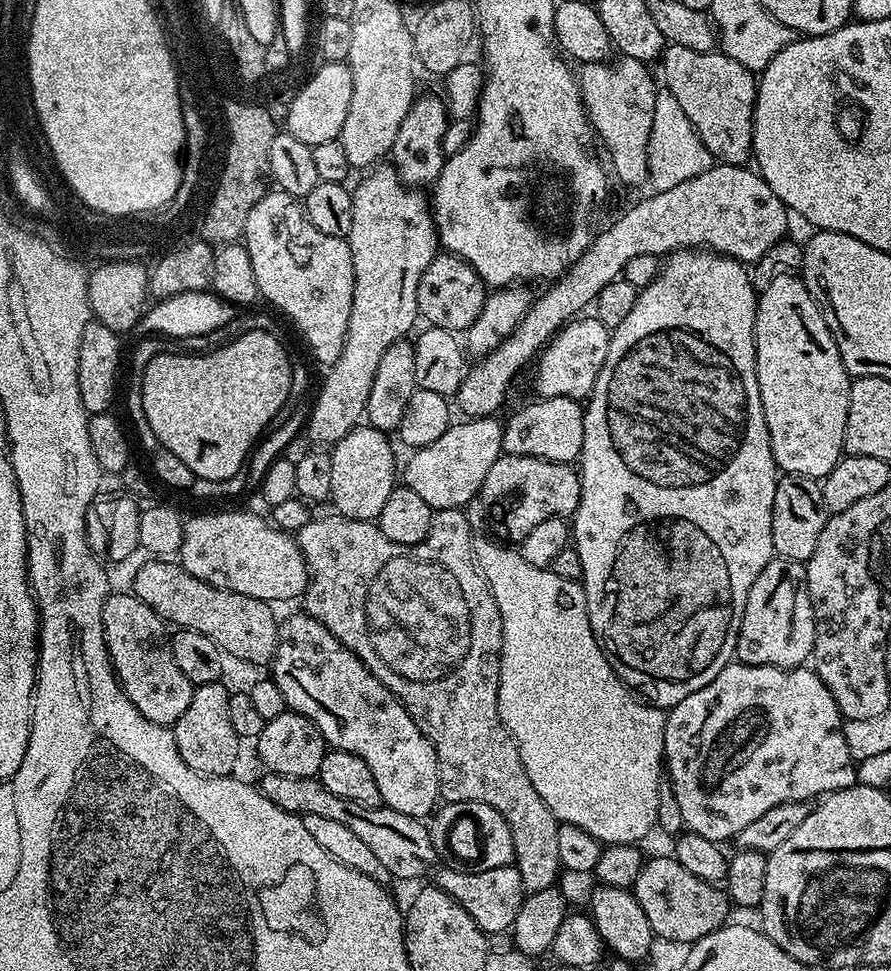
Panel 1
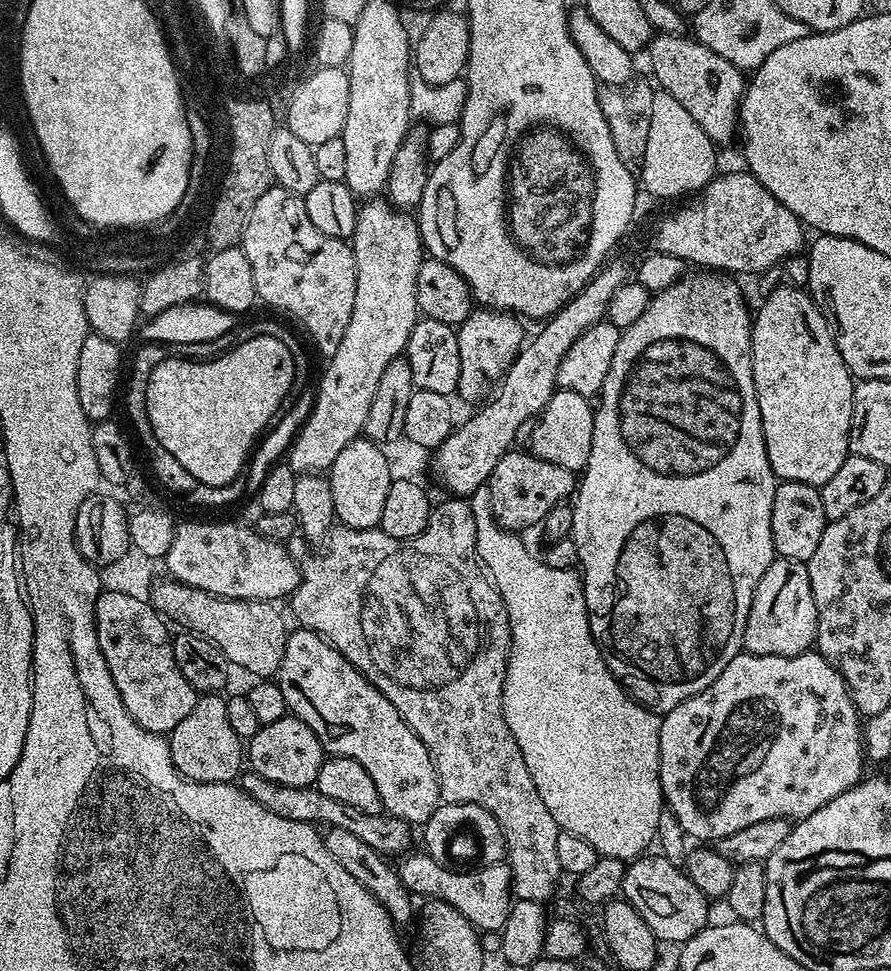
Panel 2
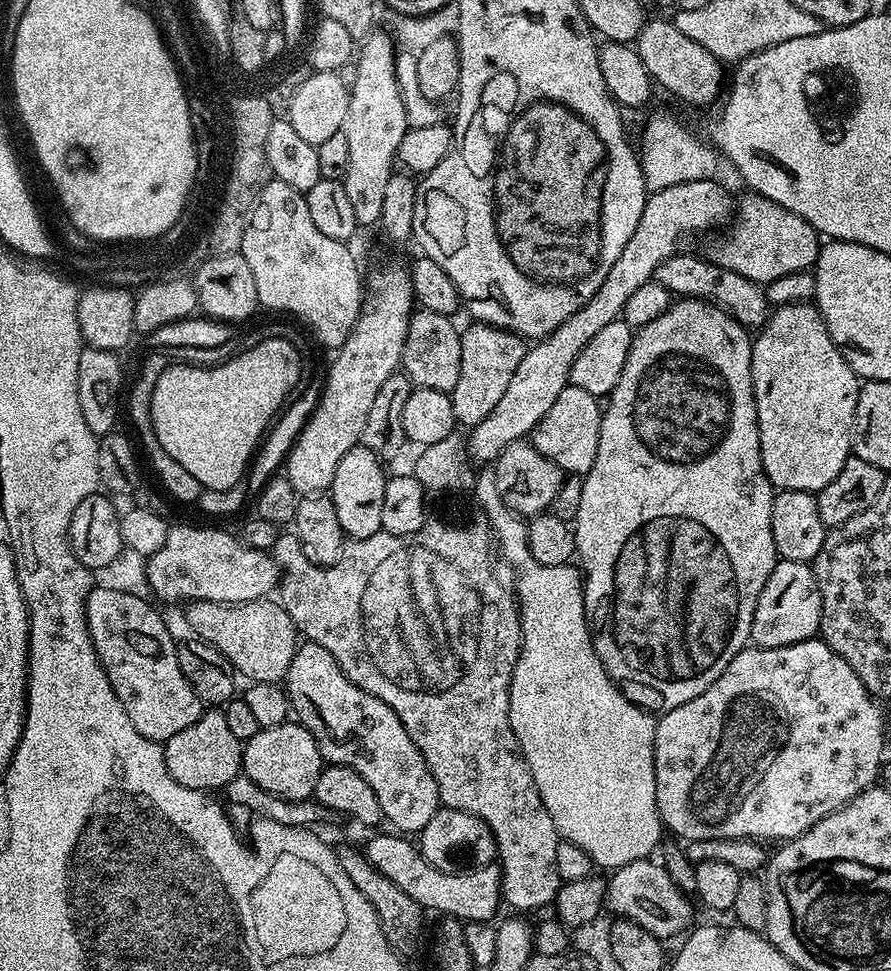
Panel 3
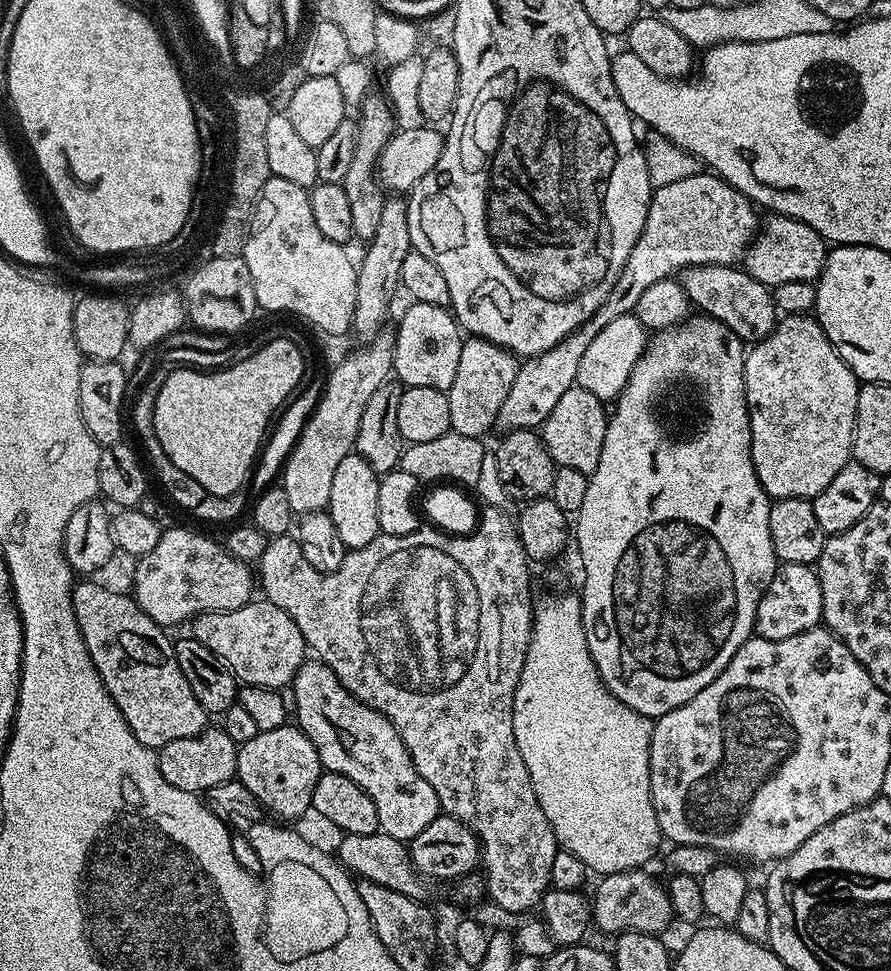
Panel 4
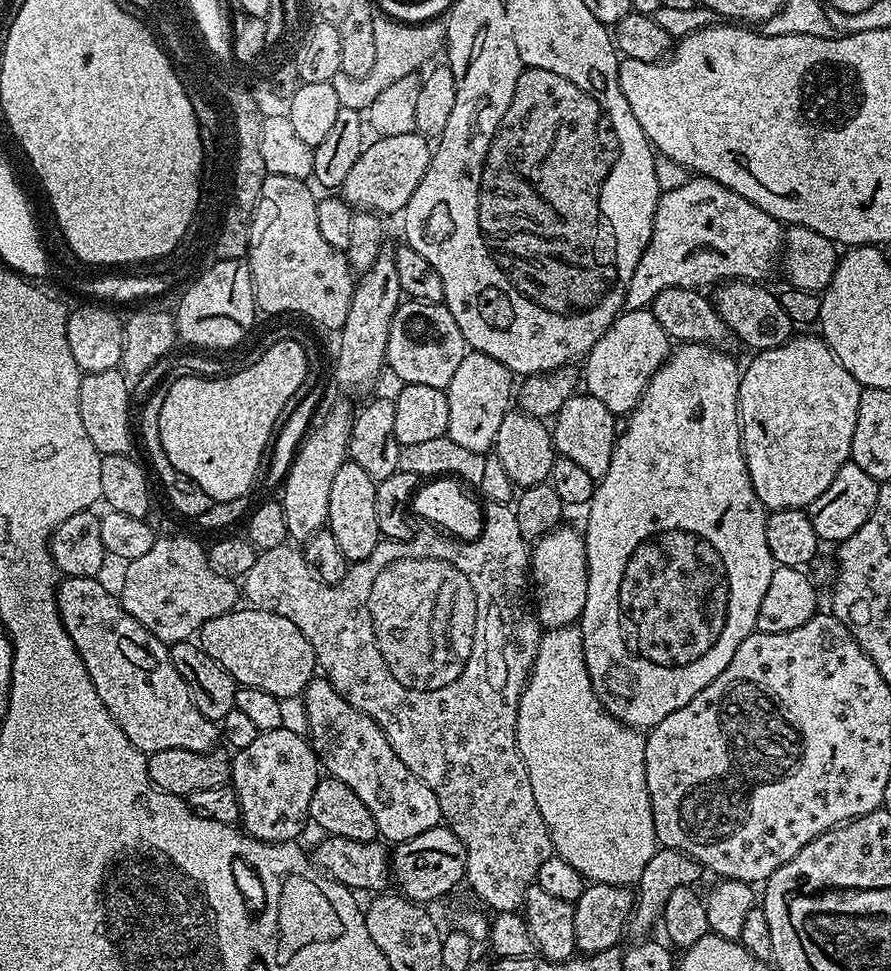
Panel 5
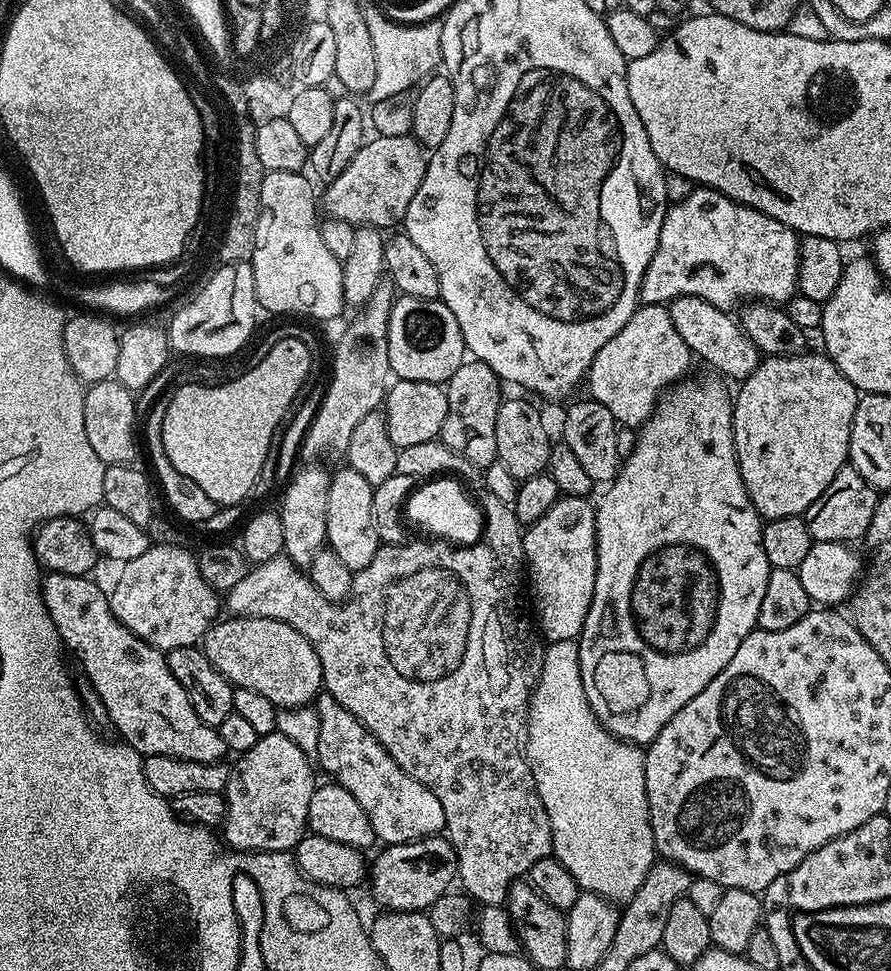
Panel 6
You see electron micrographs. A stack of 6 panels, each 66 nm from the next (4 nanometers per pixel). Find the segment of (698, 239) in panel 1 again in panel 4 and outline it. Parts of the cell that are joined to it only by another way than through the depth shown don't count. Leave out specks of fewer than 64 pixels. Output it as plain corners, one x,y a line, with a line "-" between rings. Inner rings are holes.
772,214
767,217
762,224
762,230
757,231
755,240
748,247
748,253
744,255
742,267
754,278
758,278
758,282
762,282
767,288
774,289
782,282
806,282
817,281
820,279
820,272
824,268
824,263
830,251
829,245
822,239
817,232
810,226
806,226
806,222
798,222
789,216
781,216

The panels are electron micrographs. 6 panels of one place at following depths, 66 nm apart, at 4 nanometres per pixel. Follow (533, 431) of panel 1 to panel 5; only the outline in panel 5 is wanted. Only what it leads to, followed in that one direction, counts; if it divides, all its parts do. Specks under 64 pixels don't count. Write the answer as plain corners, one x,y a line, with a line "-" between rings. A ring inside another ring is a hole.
574,394
560,407
551,425
552,441
559,455
570,458
570,462
578,462
586,474
594,482
600,481
610,470
610,458
614,454
614,446
618,435
617,417
598,398
587,394

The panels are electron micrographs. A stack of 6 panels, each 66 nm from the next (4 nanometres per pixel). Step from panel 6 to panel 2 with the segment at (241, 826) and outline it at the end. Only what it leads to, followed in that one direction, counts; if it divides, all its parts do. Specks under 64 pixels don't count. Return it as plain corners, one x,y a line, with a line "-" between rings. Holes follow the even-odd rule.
291,714
278,718
278,722
261,724
258,734
254,734
246,744
246,760
251,771
282,786
307,788
315,785
318,770
325,758
326,753
322,742
318,742
318,734
314,734
314,730
306,726
306,722

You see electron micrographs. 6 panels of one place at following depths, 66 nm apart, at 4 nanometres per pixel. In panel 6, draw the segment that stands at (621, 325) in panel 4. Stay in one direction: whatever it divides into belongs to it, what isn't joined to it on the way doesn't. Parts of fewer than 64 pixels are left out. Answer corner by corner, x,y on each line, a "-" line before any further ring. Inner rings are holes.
640,304
630,322
626,322
626,326
598,350
594,362
588,367
586,388
588,384
591,399
614,414
617,425
624,427
625,424
636,430
651,418
666,389
689,375
688,367
692,363
692,351
674,328
674,322
670,322
667,307

